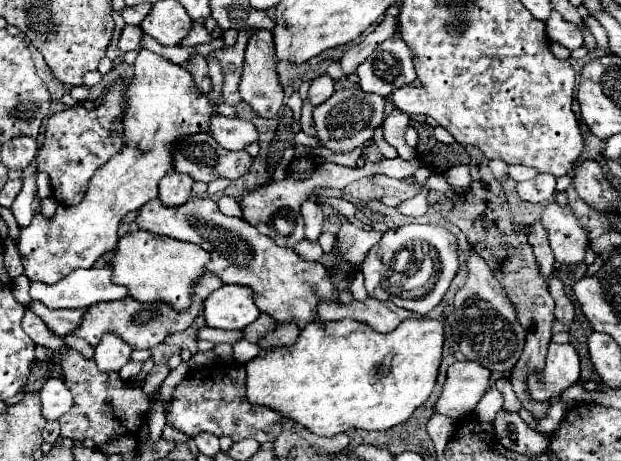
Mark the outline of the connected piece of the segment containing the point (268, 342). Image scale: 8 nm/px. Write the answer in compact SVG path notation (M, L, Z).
M279 323L277 329L261 341L261 347L263 347L263 351L265 351L265 349L269 349L269 347L291 345L291 343L295 343L295 337L297 337L297 335L299 335L299 329L295 329L295 323Z

